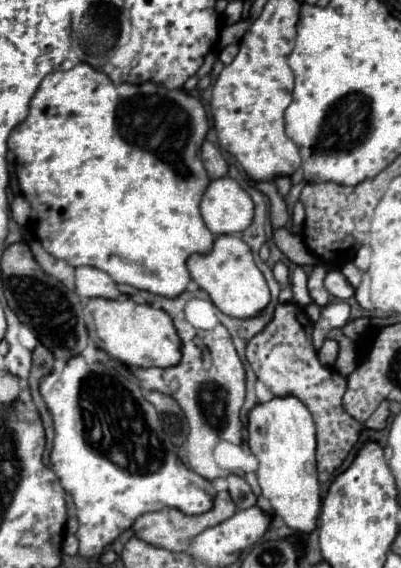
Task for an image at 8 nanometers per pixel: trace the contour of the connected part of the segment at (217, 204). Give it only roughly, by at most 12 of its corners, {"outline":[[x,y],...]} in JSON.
{"outline":[[231,177],[213,179],[201,217],[213,235],[243,233],[253,201]]}

